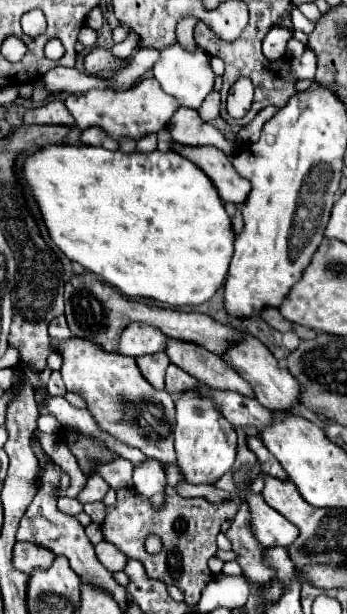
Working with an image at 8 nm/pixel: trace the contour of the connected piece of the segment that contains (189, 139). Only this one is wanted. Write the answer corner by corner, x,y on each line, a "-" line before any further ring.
179,107
167,125
173,141
183,145
213,145
223,153
231,155
235,151
235,143
227,141
211,123
203,123
195,109

